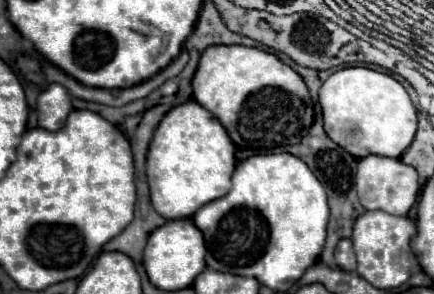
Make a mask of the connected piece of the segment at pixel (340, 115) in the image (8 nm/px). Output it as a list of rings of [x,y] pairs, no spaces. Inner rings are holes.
[[[346,67],[332,73],[320,87],[324,131],[356,159],[366,155],[400,157],[414,139],[418,111],[406,89],[388,73],[368,67]]]

